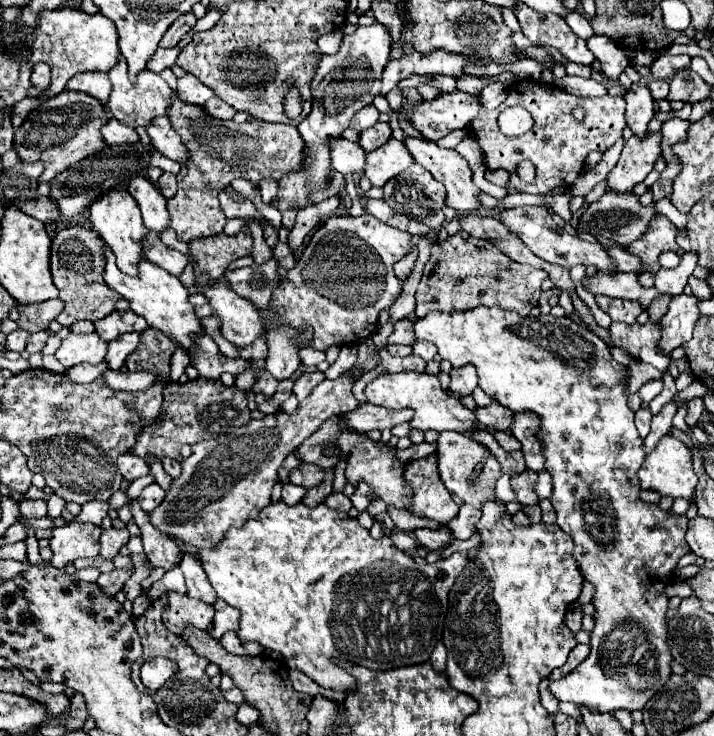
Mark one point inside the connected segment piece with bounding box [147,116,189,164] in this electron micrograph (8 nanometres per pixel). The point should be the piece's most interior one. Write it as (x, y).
(165, 139)

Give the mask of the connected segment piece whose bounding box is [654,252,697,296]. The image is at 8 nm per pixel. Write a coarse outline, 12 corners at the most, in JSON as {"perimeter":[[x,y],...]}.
{"perimeter":[[695,254],[681,256],[677,268],[661,268],[655,288],[661,294],[681,294],[697,266]]}

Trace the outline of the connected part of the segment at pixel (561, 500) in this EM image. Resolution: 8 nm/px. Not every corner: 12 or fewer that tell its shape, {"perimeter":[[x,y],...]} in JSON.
{"perimeter":[[429,312],[415,336],[541,426],[595,586],[561,702],[641,710],[671,676],[687,516],[639,498],[627,370],[571,318]]}

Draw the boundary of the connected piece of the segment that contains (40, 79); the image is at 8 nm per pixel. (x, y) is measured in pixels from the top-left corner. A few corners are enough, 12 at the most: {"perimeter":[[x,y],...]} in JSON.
{"perimeter":[[37,64],[33,68],[31,84],[39,88],[49,86],[51,70],[47,64]]}

